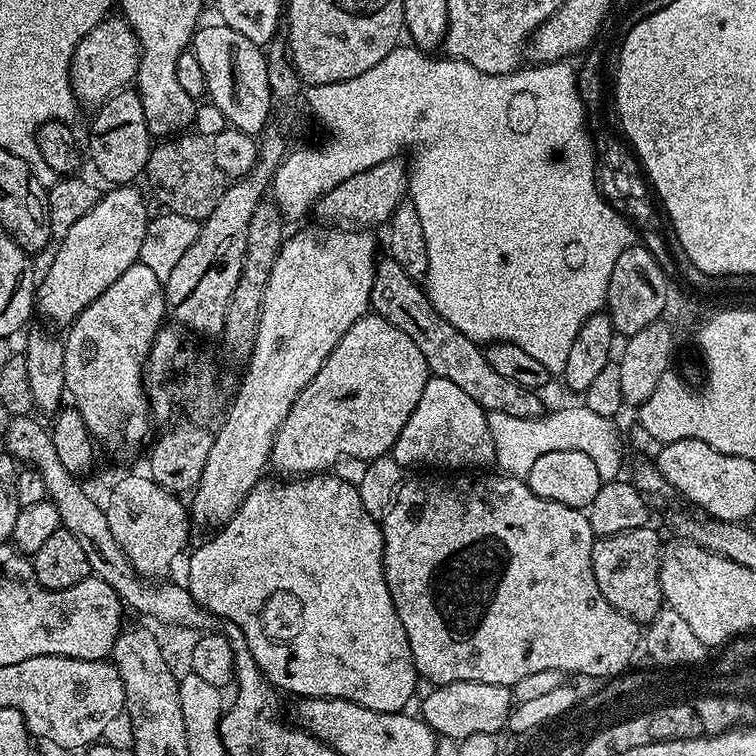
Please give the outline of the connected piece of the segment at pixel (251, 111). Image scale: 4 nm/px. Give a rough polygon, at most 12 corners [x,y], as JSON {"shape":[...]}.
{"shape":[[222,22],[190,50],[207,99],[259,134],[274,104],[265,49]]}

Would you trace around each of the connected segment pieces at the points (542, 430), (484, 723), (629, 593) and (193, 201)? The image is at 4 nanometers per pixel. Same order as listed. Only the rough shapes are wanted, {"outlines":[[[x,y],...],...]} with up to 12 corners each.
{"outlines":[[[583,406],[538,418],[488,413],[494,464],[526,478],[542,454],[578,450],[615,480],[617,421]],[[459,680],[436,686],[419,715],[457,742],[496,734],[509,686]],[[649,526],[592,545],[598,590],[653,620],[664,604],[662,543]],[[161,139],[147,180],[169,213],[199,222],[226,187],[211,139]]]}

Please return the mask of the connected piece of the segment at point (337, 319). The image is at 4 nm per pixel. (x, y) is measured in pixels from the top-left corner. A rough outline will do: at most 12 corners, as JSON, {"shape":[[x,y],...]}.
{"shape":[[368,230],[296,232],[190,516],[222,526],[370,308]]}

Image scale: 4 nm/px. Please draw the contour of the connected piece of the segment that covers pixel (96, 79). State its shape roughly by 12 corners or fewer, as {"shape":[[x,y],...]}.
{"shape":[[112,14],[72,55],[72,94],[99,106],[135,81],[140,43]]}

